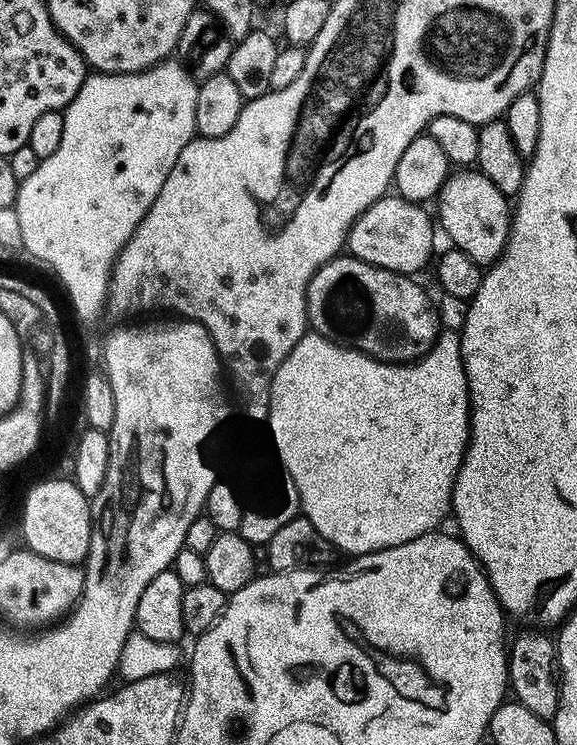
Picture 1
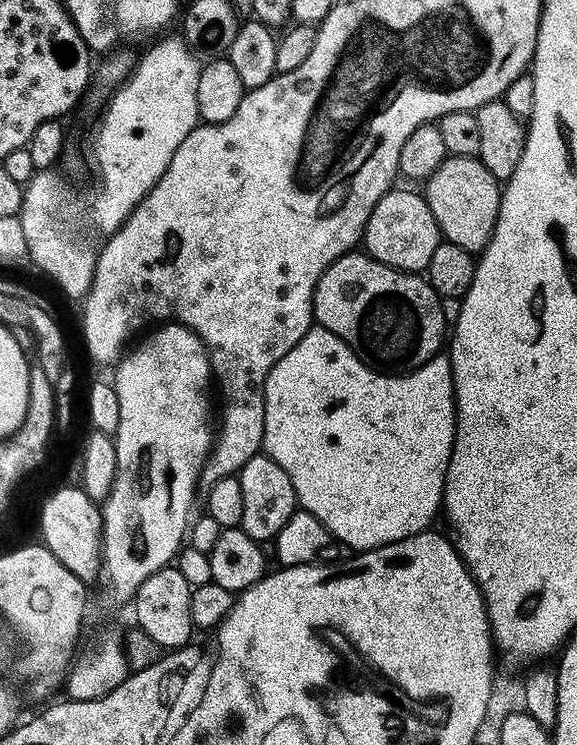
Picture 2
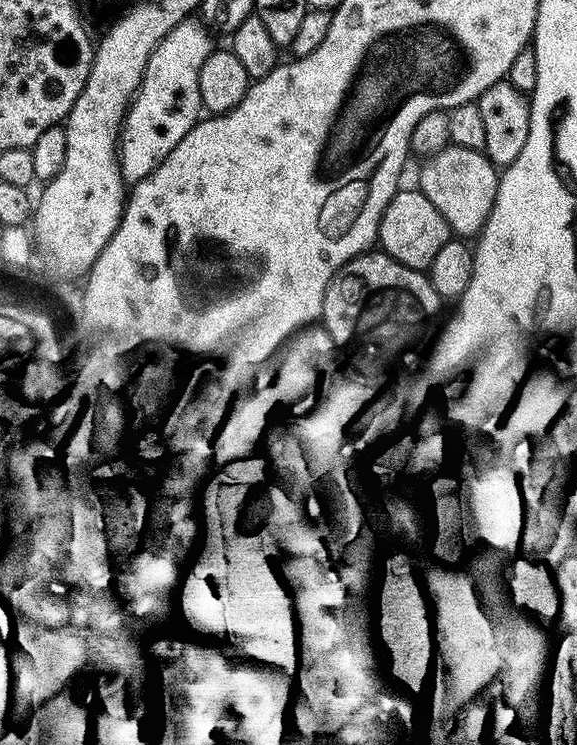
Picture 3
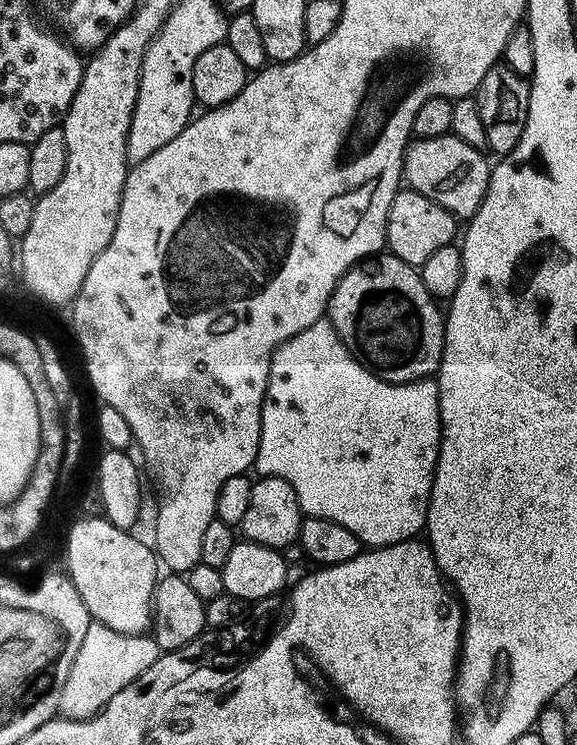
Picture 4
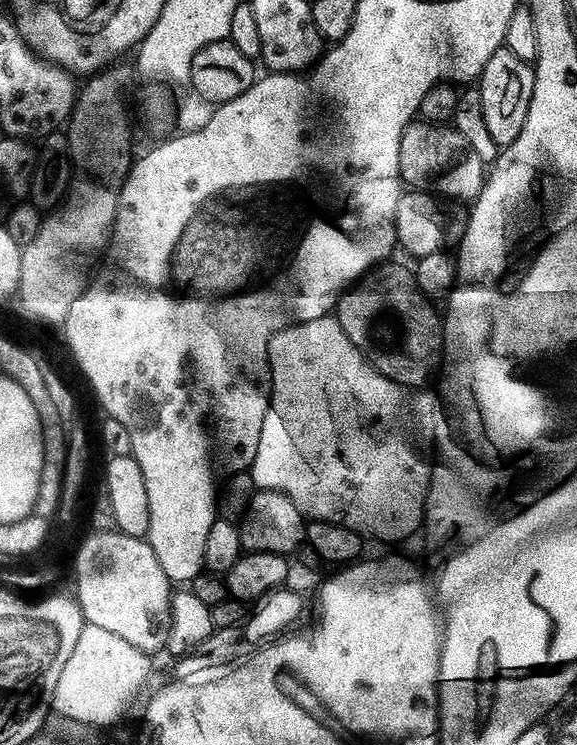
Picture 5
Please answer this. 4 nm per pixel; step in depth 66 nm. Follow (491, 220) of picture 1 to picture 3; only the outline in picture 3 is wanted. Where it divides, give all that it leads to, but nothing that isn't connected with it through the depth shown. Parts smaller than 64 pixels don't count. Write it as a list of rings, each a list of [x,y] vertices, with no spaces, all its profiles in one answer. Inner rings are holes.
[[[451,142],[421,164],[424,165],[420,168],[418,190],[426,194],[426,198],[434,202],[434,210],[446,218],[449,233],[456,238],[479,236],[494,206],[496,188],[500,184],[497,165],[491,164],[483,151],[466,149]]]

